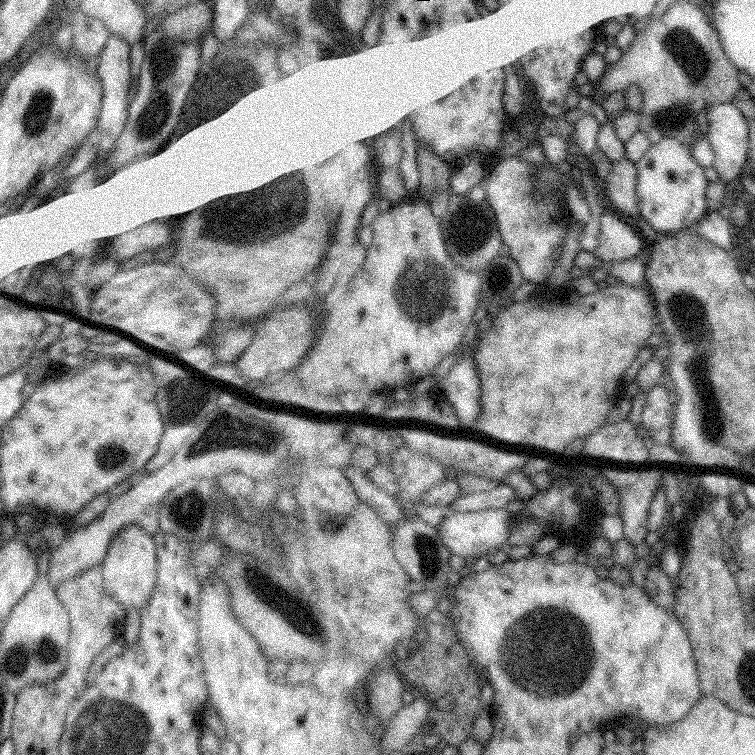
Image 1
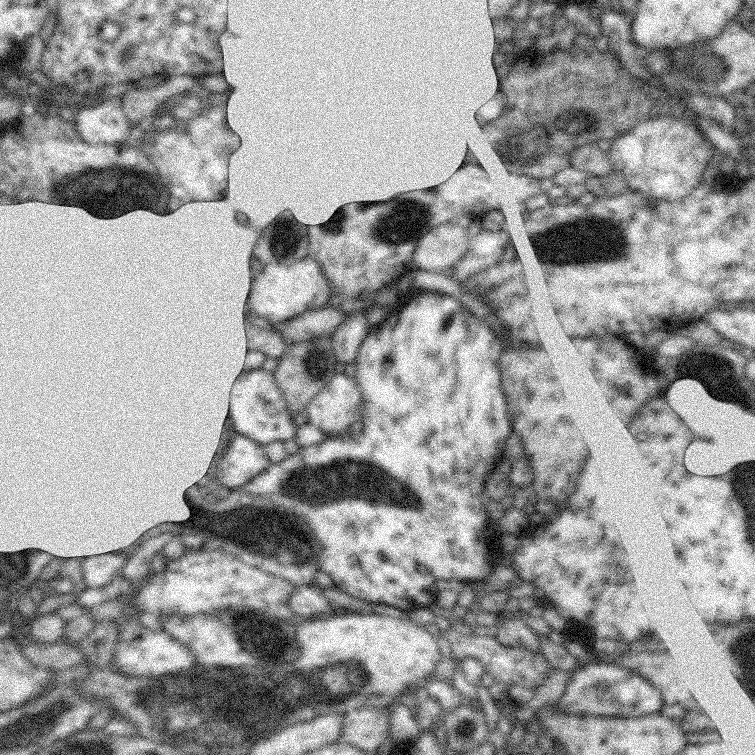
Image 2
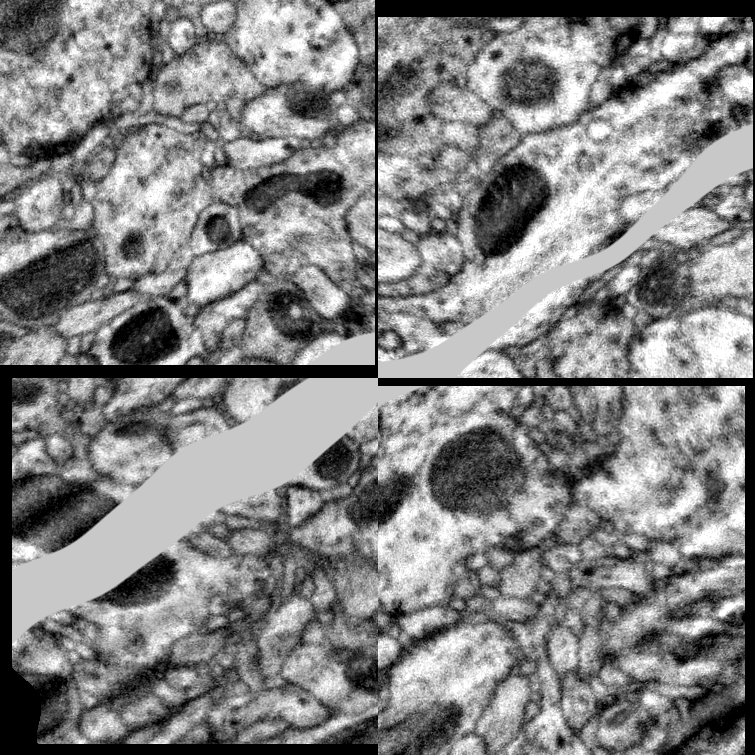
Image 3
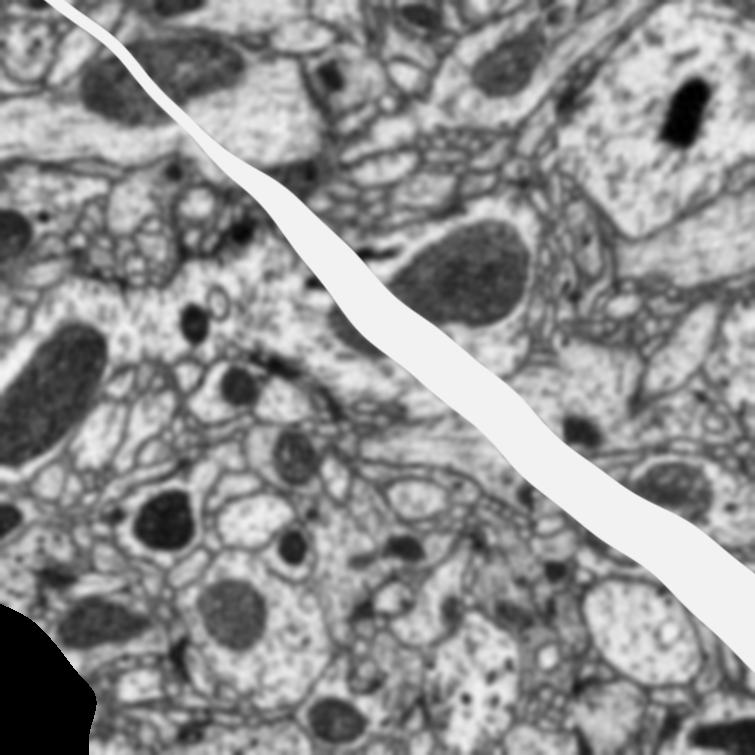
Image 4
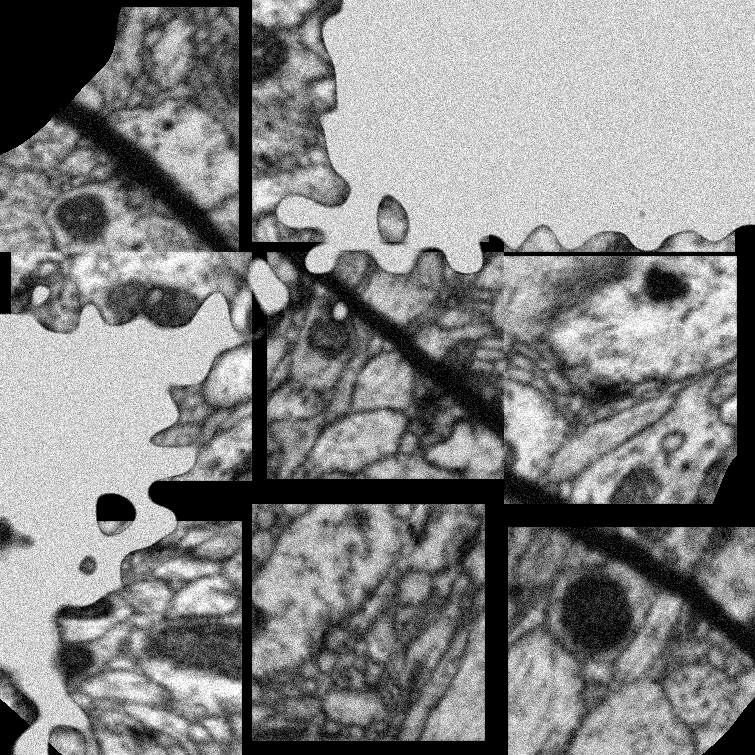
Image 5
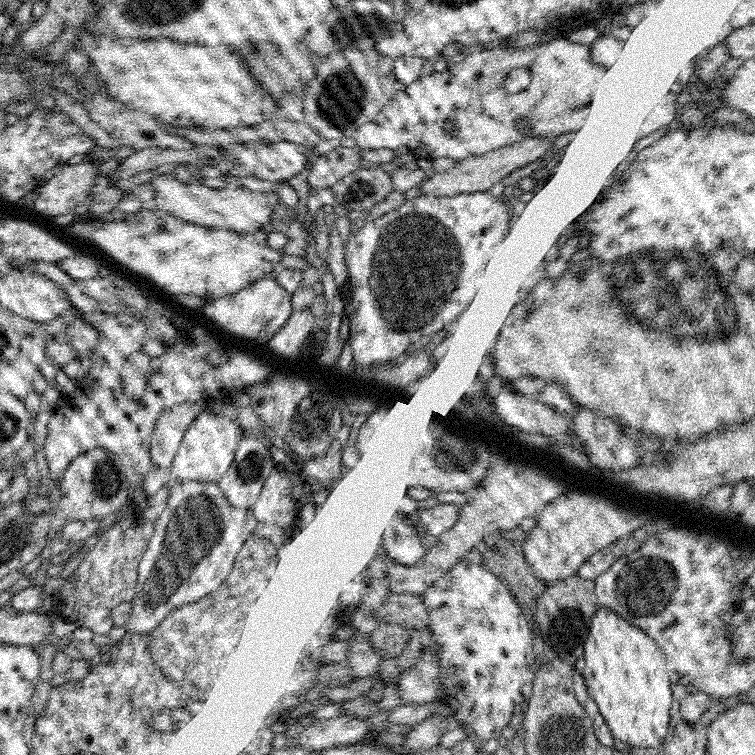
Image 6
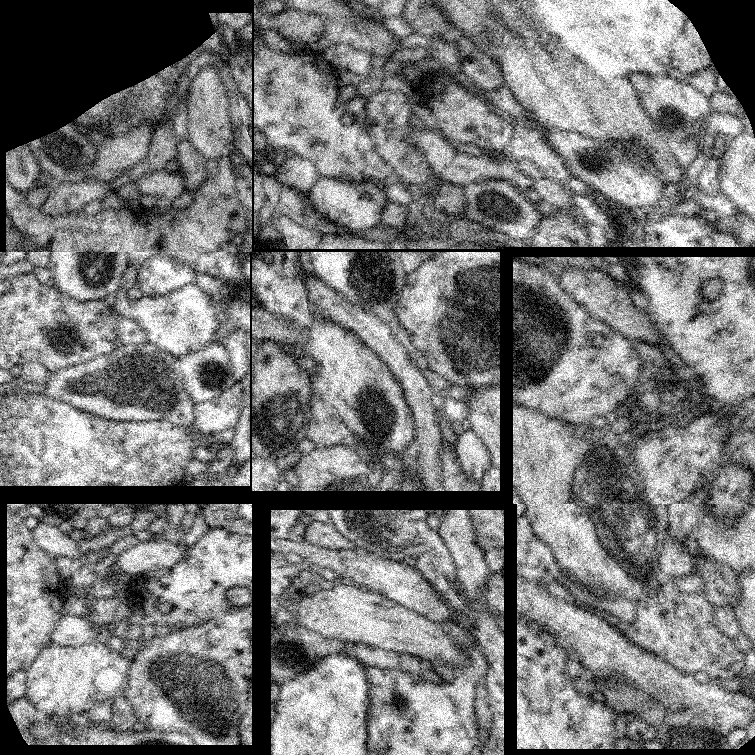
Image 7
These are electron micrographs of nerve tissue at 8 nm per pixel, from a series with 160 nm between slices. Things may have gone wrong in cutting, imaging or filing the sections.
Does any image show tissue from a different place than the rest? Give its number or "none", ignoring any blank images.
1

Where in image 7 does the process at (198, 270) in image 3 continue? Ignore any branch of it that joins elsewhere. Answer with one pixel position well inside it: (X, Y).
(182, 322)

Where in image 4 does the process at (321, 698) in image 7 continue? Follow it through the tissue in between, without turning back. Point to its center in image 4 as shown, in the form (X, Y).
(640, 629)

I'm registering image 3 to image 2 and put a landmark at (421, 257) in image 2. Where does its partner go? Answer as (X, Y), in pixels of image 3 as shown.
(370, 234)

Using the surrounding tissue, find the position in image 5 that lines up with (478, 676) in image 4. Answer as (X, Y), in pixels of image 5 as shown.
(162, 150)

